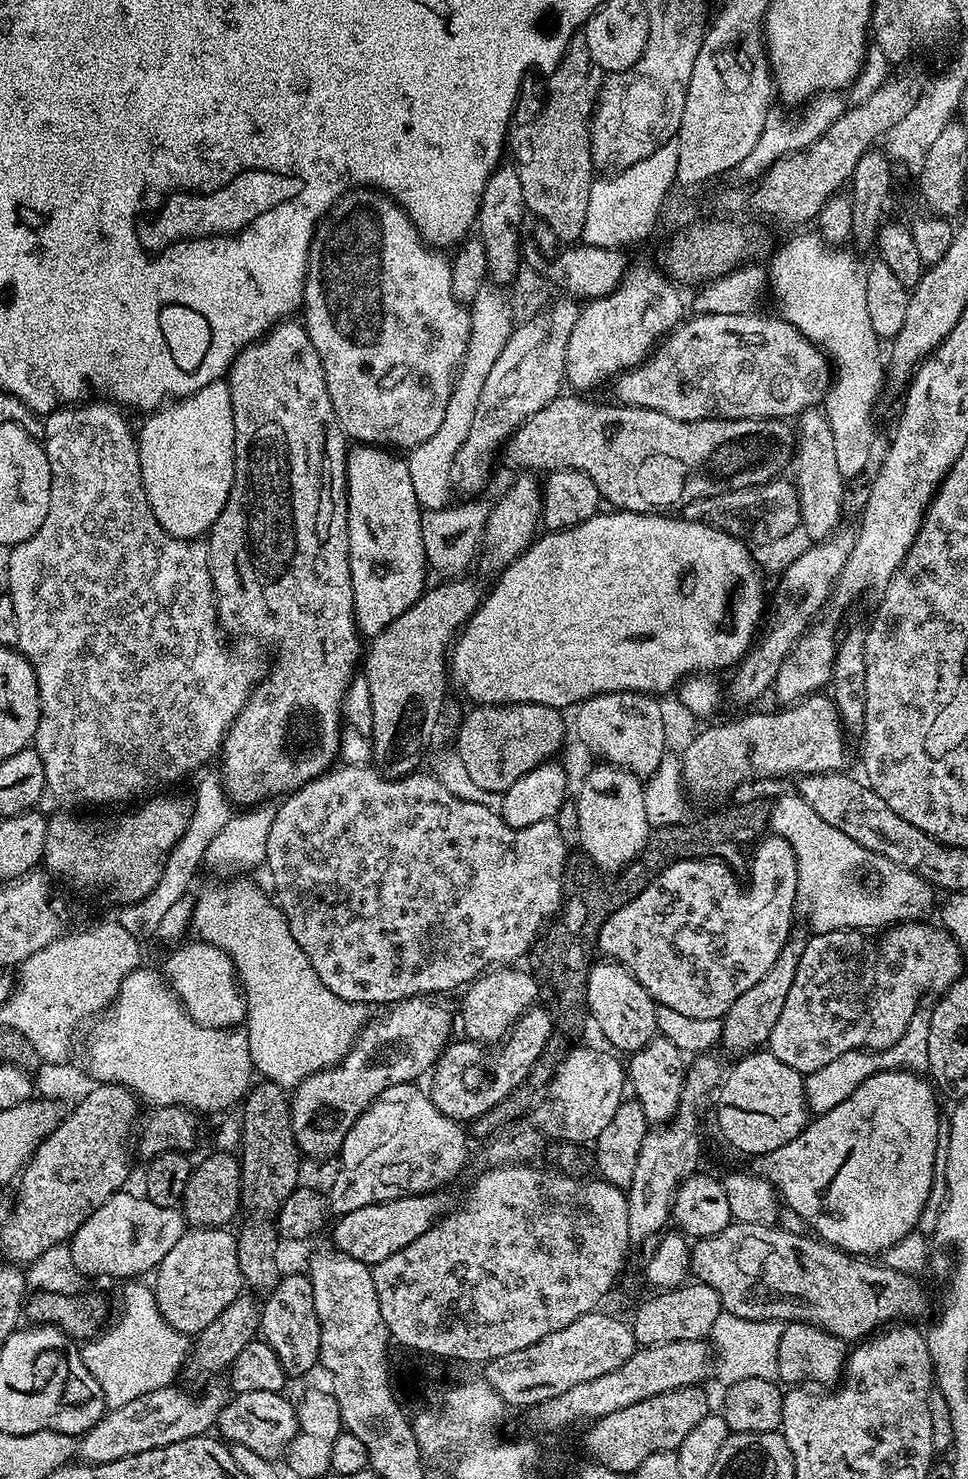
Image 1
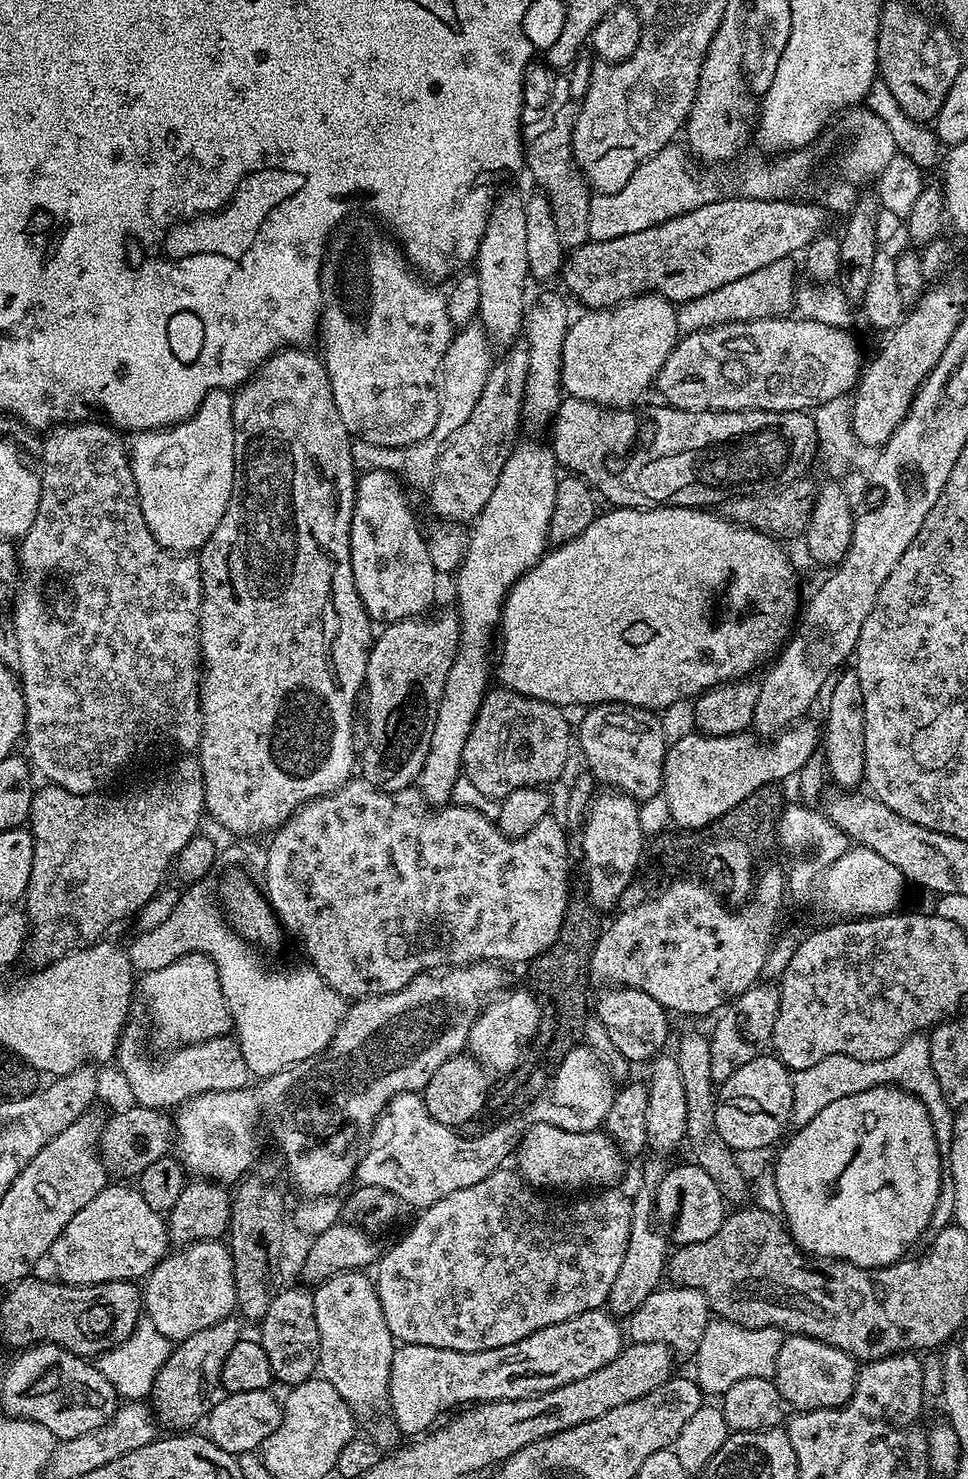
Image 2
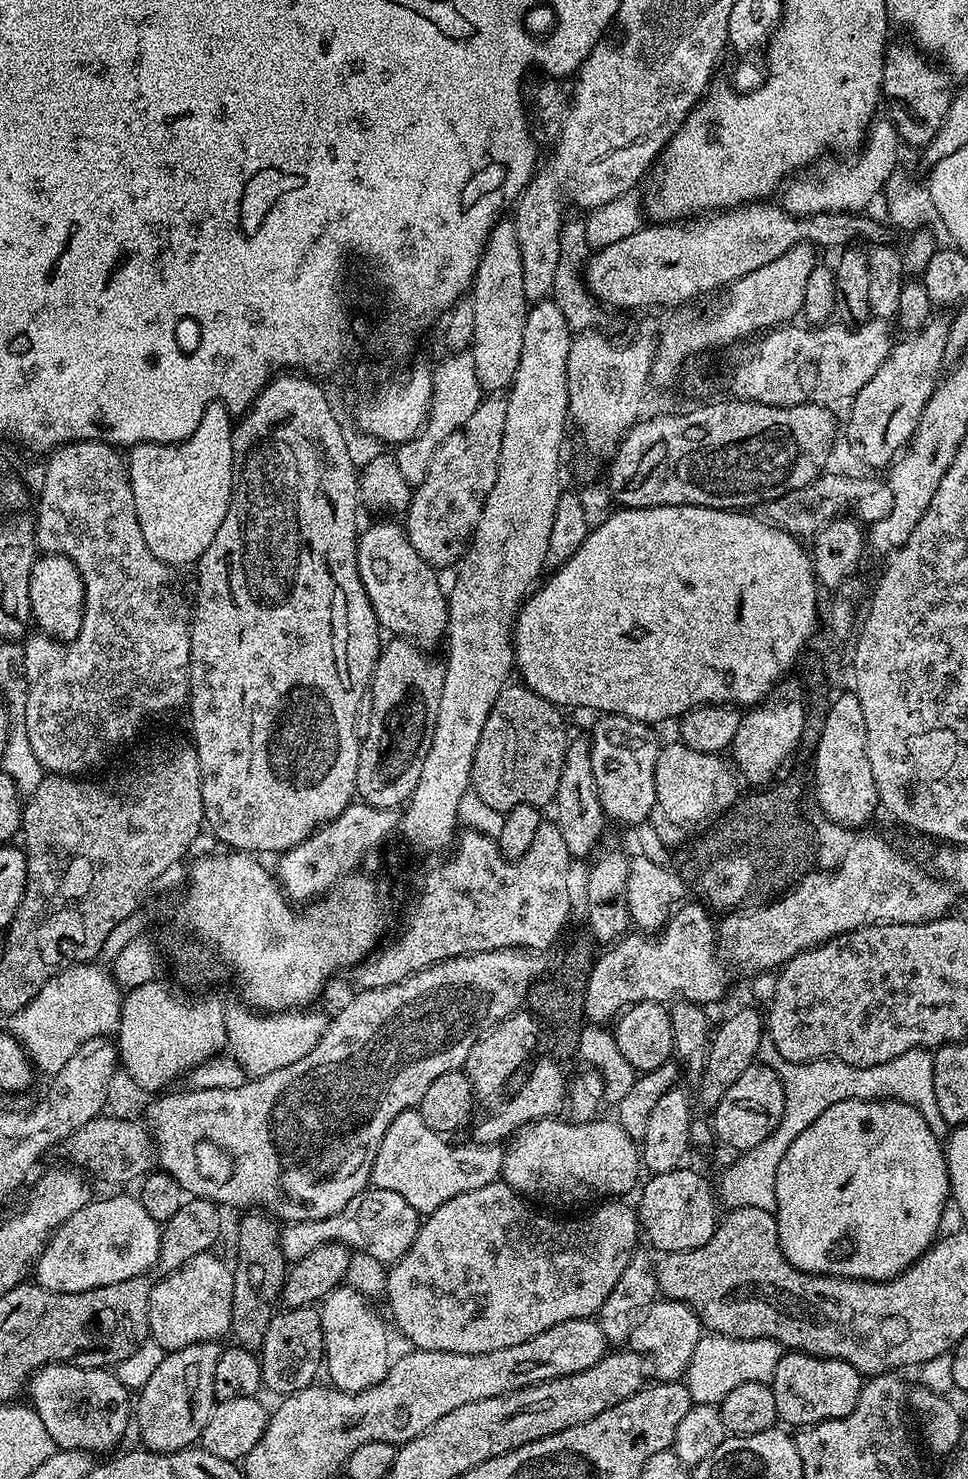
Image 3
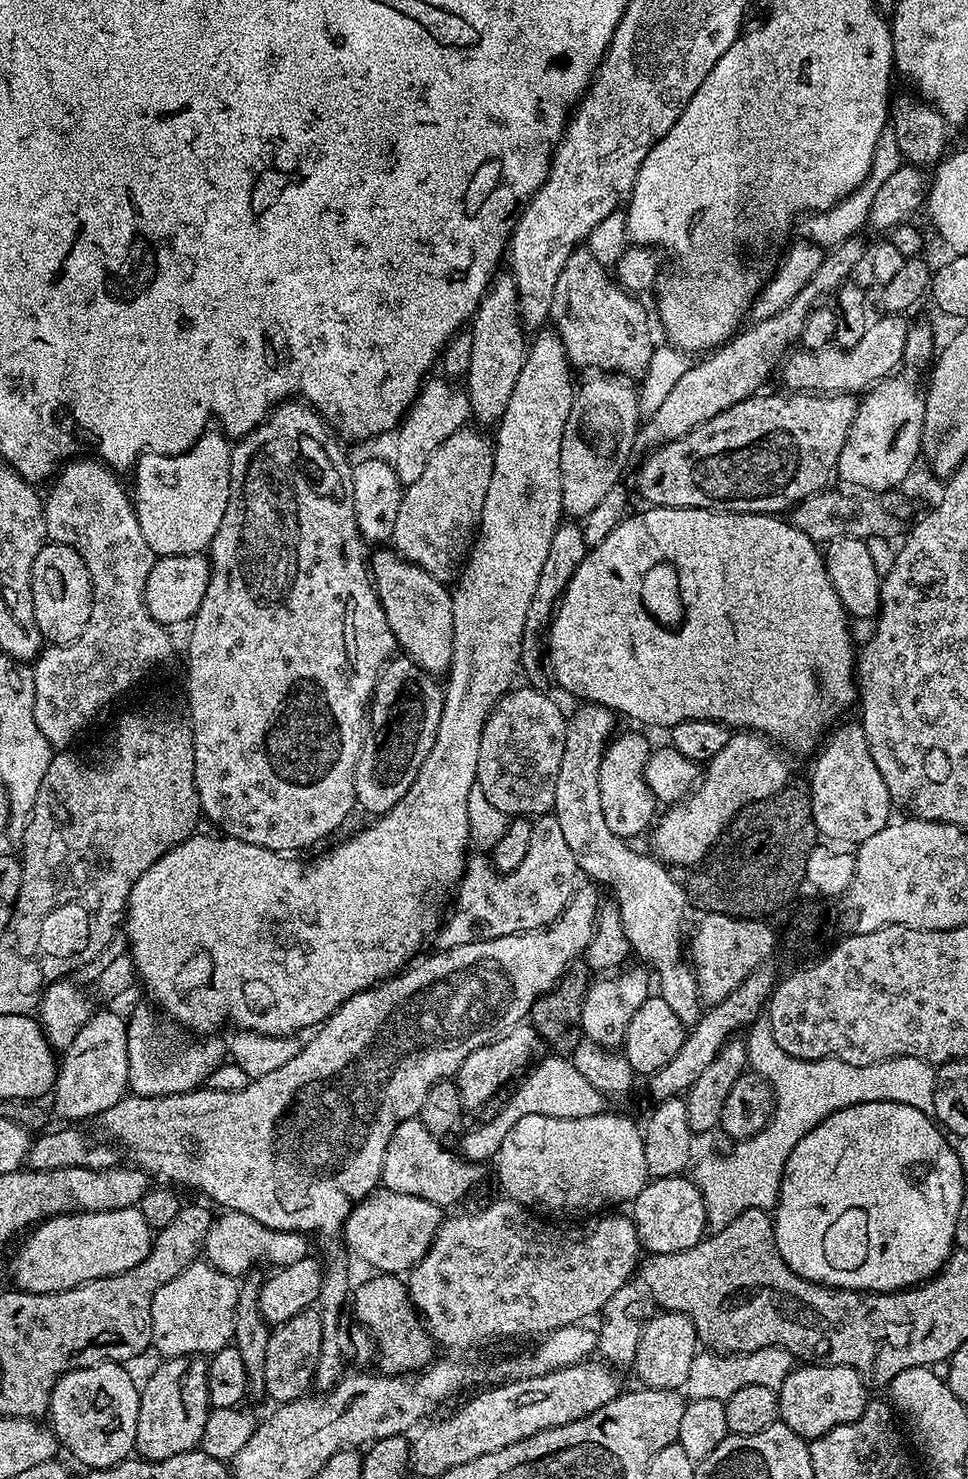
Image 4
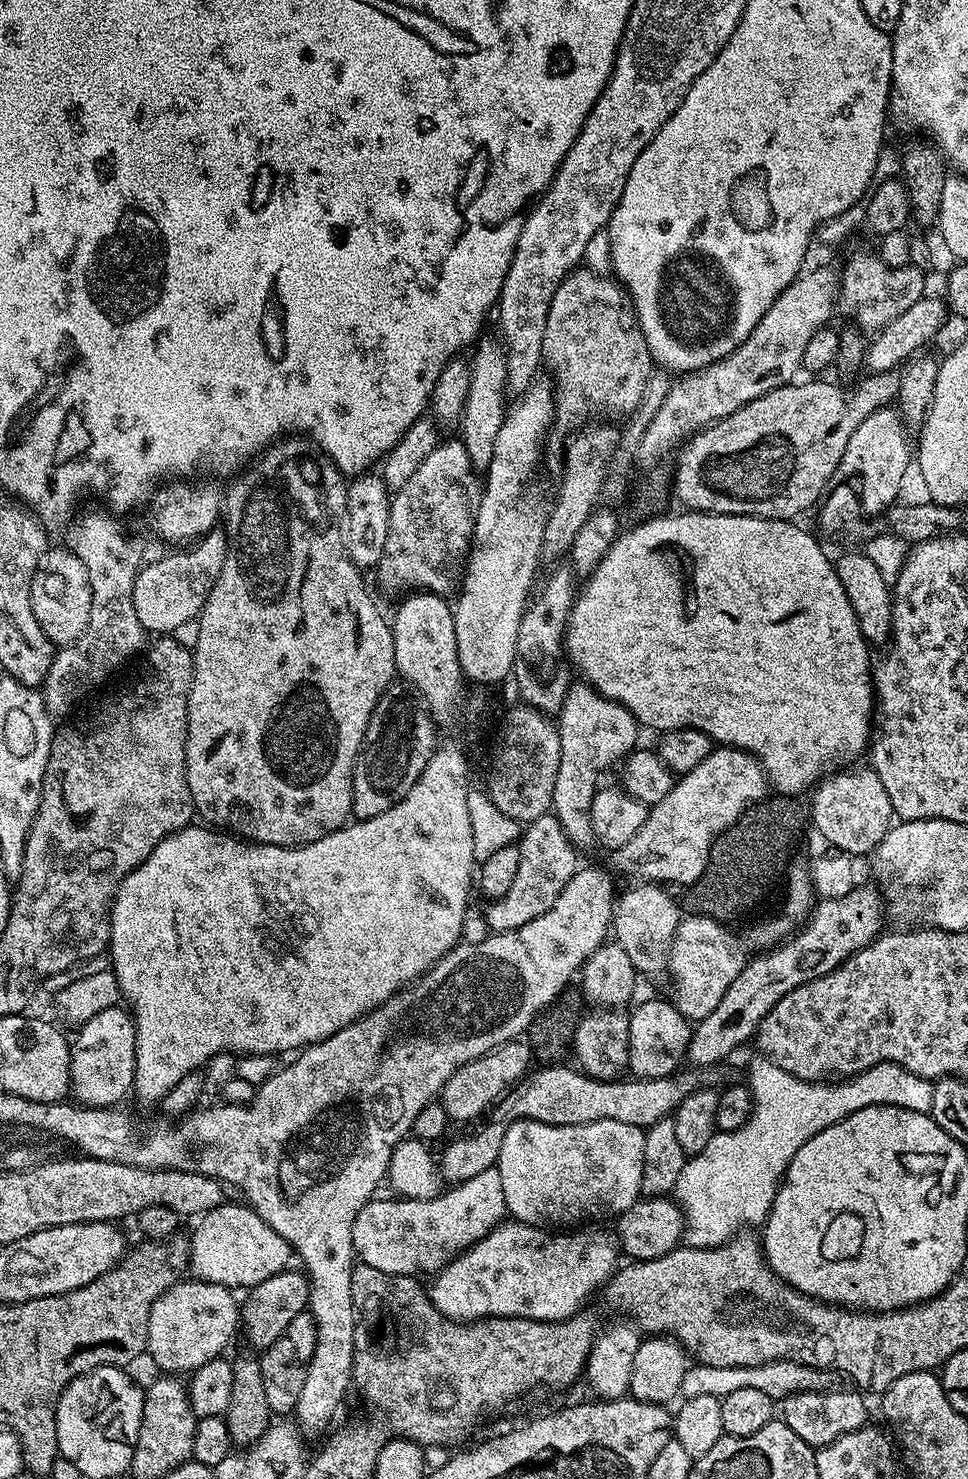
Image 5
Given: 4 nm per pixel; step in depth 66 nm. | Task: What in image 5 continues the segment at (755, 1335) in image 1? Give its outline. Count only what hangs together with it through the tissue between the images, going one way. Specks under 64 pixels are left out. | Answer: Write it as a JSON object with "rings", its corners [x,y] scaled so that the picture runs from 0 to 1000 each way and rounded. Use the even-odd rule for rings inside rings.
{"rings":[[[801,920],[800,922],[791,922],[786,924],[733,924],[731,922],[717,922],[706,930],[702,944],[710,947],[727,944],[746,945],[755,941],[779,937],[798,946],[809,947],[821,941],[863,941],[869,936],[867,932],[869,933],[867,928],[861,926],[833,924],[818,920]]]}

